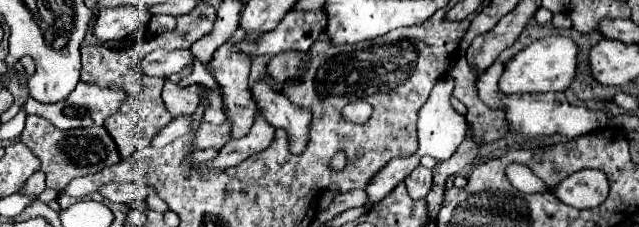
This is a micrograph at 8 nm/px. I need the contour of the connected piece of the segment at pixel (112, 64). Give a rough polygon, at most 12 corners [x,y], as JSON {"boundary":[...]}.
{"boundary":[[143,43],[80,48],[81,81],[127,97],[105,121],[121,159],[145,149],[173,117],[163,79],[145,77]]}

